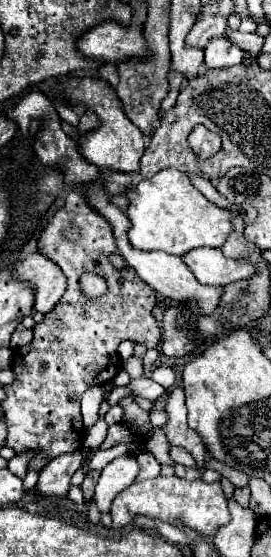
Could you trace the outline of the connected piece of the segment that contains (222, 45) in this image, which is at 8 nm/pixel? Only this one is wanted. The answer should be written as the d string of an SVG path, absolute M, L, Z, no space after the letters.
M218 36L208 42L204 48L206 58L204 66L206 68L226 68L226 66L236 66L242 62L244 50L228 40L228 36Z

